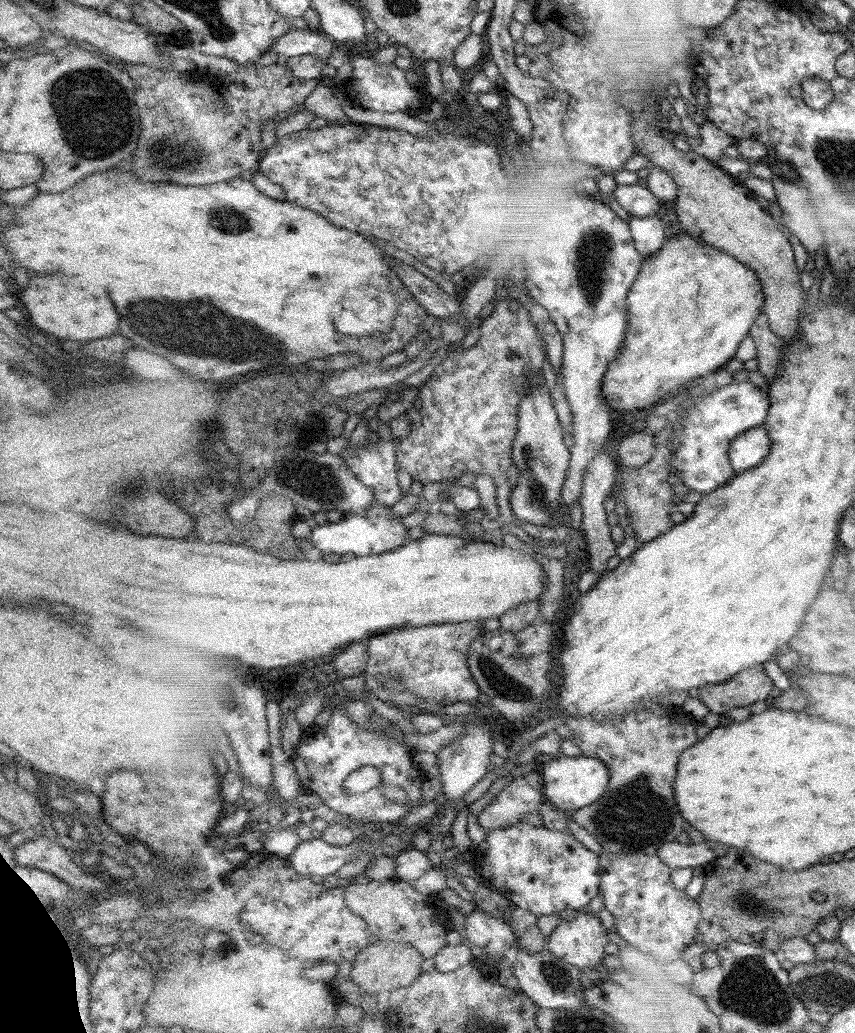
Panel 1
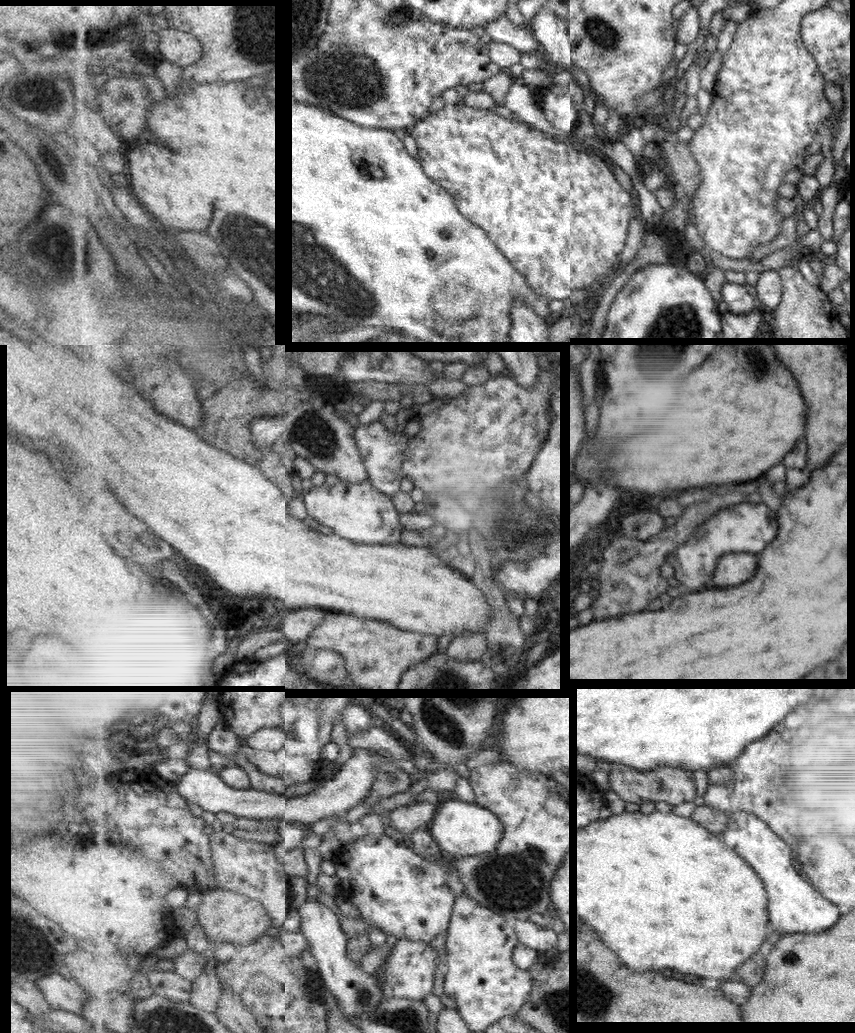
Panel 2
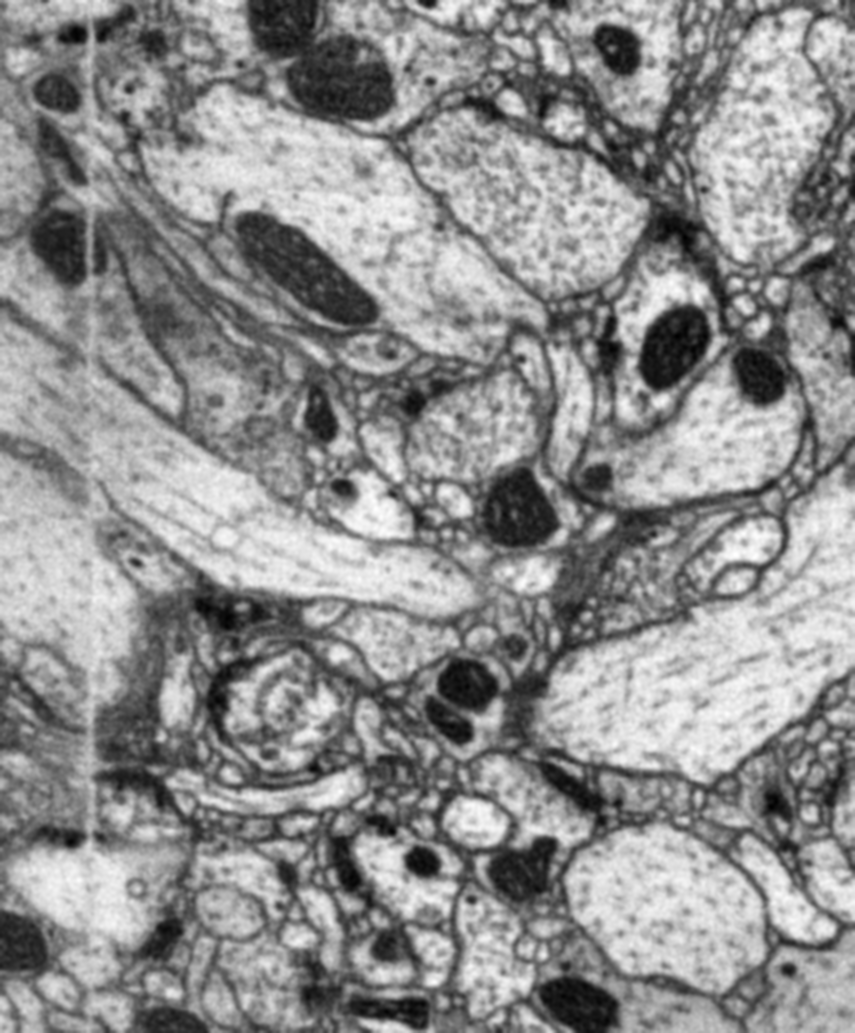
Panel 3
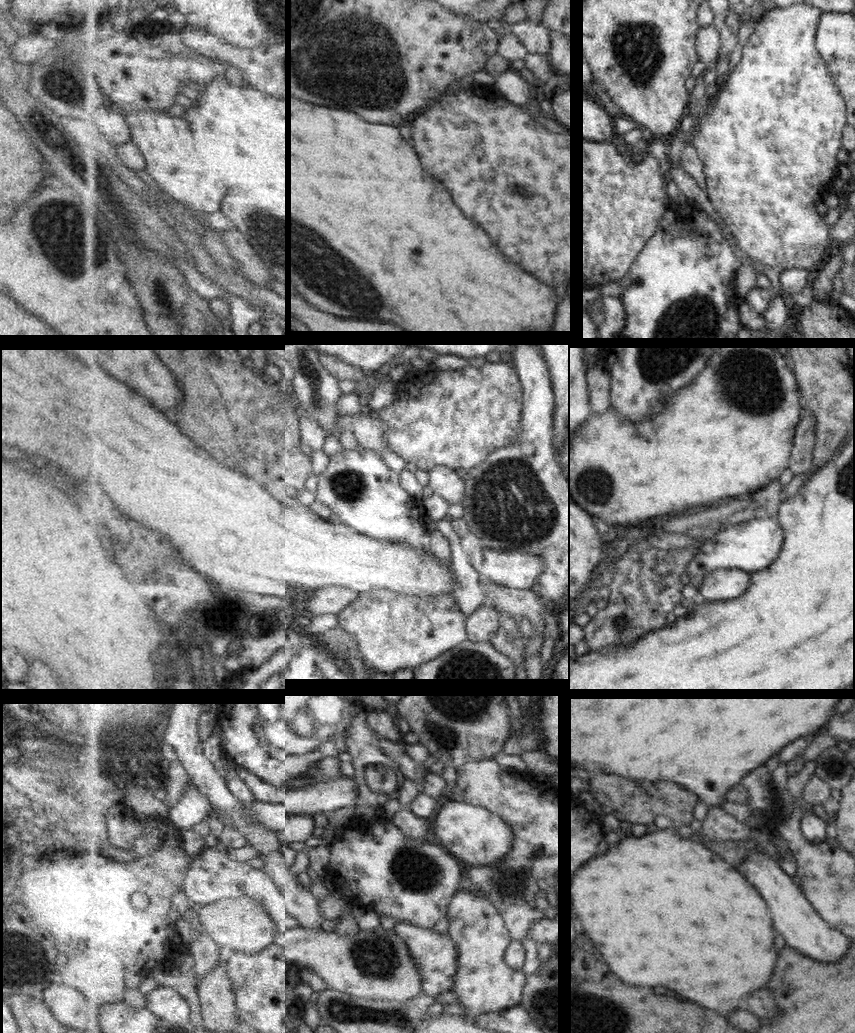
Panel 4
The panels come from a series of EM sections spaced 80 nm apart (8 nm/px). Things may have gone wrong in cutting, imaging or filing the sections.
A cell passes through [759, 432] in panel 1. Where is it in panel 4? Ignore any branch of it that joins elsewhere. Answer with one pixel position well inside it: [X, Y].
[729, 584]

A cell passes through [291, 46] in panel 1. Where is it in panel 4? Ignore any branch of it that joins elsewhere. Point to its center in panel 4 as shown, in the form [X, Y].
[537, 38]

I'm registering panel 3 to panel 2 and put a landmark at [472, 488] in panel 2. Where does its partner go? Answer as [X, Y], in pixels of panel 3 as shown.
[483, 481]

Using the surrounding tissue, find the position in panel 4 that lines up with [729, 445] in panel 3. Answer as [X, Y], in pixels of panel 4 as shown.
[727, 448]

